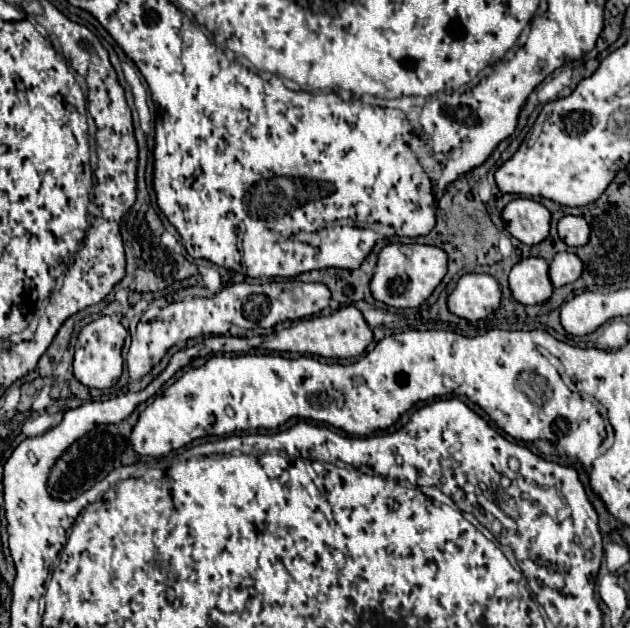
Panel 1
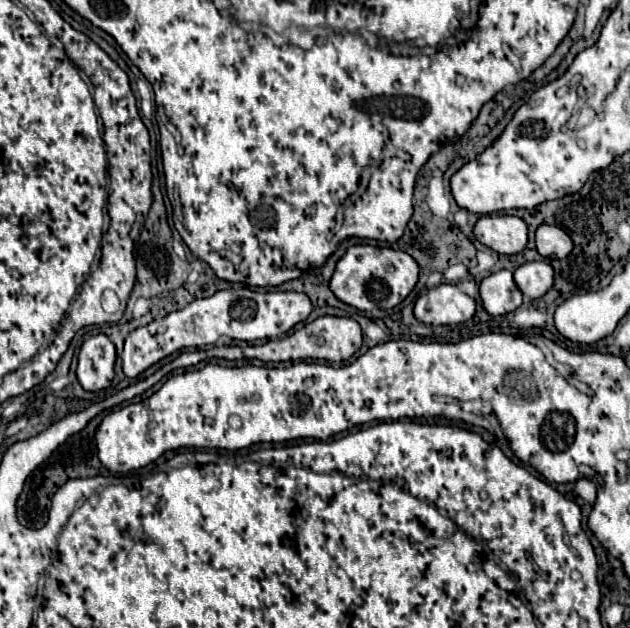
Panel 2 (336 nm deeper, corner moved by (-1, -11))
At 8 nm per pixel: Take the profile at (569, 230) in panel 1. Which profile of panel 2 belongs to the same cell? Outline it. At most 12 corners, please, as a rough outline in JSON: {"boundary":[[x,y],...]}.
{"boundary":[[539,226],[535,242],[545,258],[565,258],[573,240],[557,226]]}

